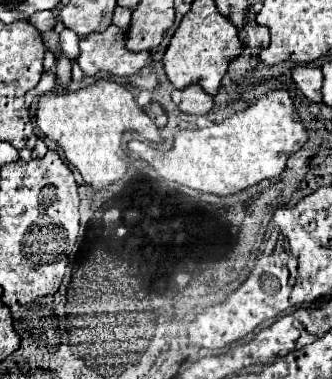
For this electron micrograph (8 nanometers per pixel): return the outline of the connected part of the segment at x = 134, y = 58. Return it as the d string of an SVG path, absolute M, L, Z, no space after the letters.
M111 25L105 33L93 33L87 39L81 39L79 67L87 77L109 75L109 77L127 77L135 69L143 67L147 53L131 53L123 45L125 33Z

